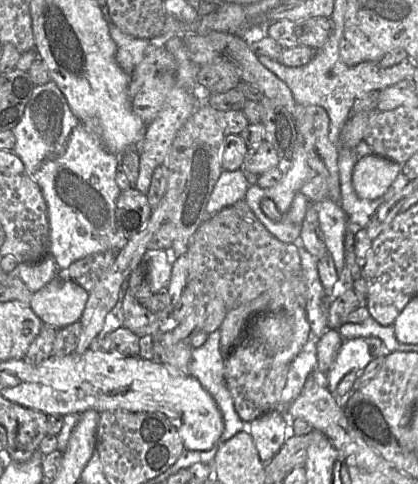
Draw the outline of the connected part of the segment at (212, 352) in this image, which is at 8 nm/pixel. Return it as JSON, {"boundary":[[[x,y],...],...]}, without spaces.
{"boundary":[[[220,328],[209,333],[203,345],[192,349],[192,358],[190,362],[190,374],[196,377],[202,386],[211,394],[222,414],[224,430],[218,441],[219,446],[241,431],[248,432],[248,425],[238,416],[232,396],[226,384],[225,358],[221,353],[220,340]]]}

